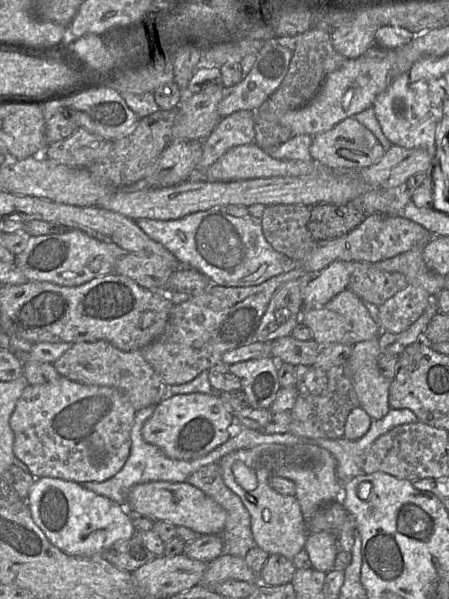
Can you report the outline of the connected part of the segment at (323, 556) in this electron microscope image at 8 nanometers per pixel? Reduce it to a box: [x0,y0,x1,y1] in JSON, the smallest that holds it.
[304,531,337,573]

